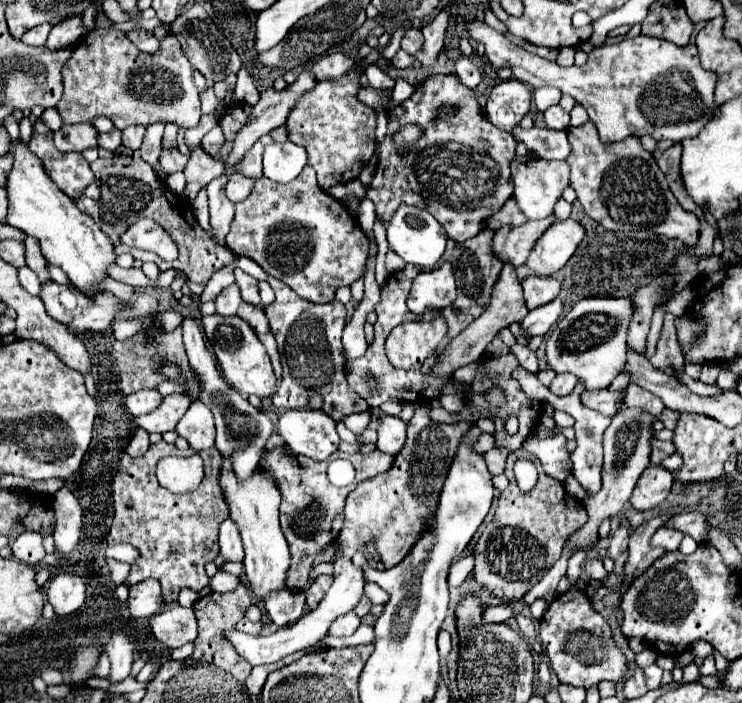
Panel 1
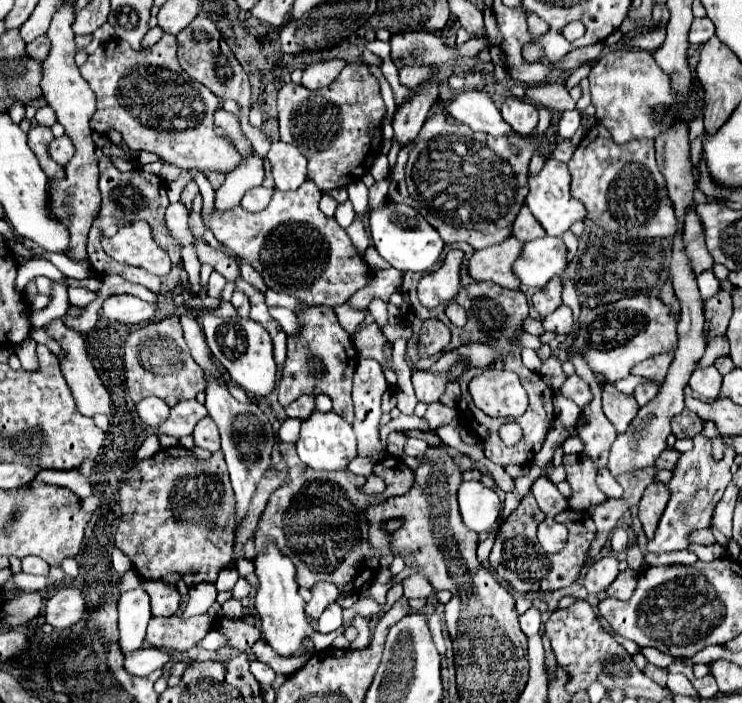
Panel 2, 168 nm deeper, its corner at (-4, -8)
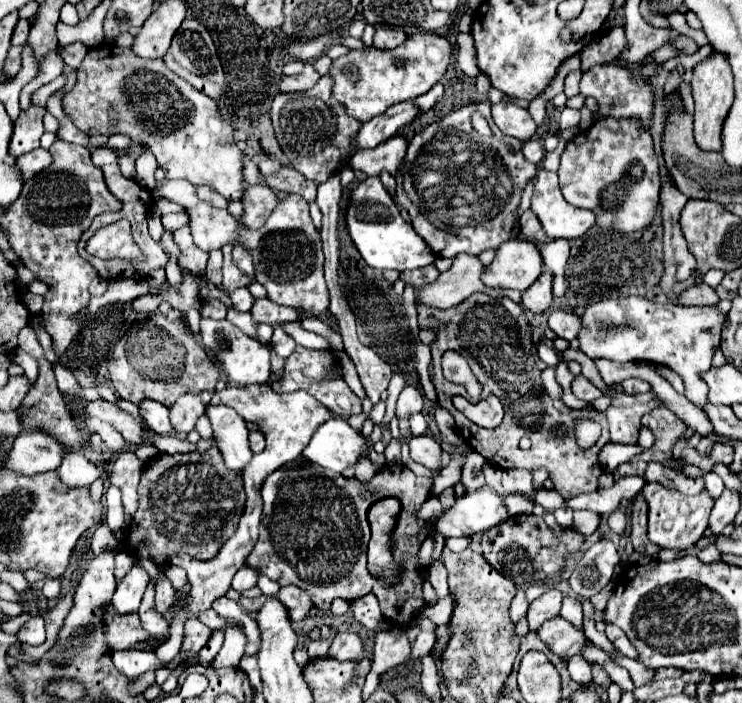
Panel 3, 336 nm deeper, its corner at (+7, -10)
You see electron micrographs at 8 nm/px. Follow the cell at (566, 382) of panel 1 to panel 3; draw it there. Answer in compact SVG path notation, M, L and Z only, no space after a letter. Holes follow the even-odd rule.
M578 375L578 377L572 381L572 393L574 393L578 399L586 401L586 403L590 403L590 401L594 401L594 399L598 399L598 397L602 395L602 391L596 389L596 387L594 387L588 379L584 379L582 375Z

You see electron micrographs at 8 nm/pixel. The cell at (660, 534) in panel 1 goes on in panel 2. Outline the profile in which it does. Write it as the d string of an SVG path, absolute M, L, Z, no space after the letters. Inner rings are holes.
M699 529L699 531L693 531L691 533L691 543L699 543L699 545L715 545L715 537L711 533L711 529Z

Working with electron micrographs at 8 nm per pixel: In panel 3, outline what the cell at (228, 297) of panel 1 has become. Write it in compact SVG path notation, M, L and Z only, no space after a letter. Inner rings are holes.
M236 289L234 293L230 293L230 299L232 299L232 307L236 311L250 311L252 303L254 303L254 297L250 295L248 289Z

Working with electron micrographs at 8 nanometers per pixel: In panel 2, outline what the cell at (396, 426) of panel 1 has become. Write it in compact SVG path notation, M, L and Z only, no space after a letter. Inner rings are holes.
M409 437L409 439L407 439L407 443L405 443L405 449L403 449L403 455L417 457L417 455L423 455L427 449L429 449L429 445L427 445L423 439Z

